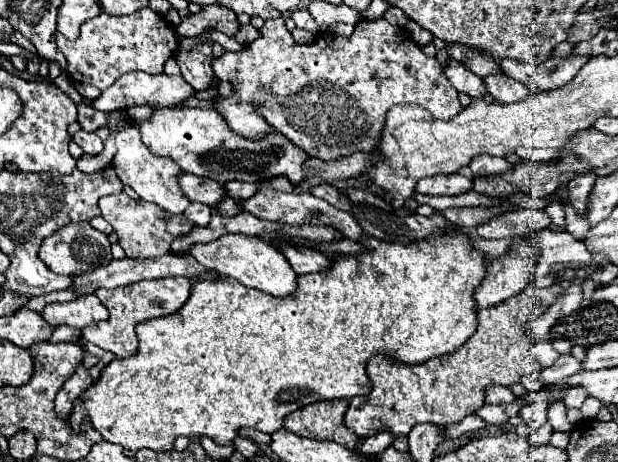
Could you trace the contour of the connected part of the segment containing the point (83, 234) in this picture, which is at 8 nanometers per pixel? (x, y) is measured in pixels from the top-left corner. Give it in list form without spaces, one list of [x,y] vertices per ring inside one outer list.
[[[81,221],[81,223],[69,223],[63,229],[55,231],[51,237],[47,237],[43,241],[43,245],[39,247],[39,257],[43,259],[43,263],[59,275],[83,275],[85,271],[95,271],[95,267],[103,267],[107,263],[113,261],[111,255],[111,241],[105,233],[97,231],[95,227],[91,227],[89,221]]]

